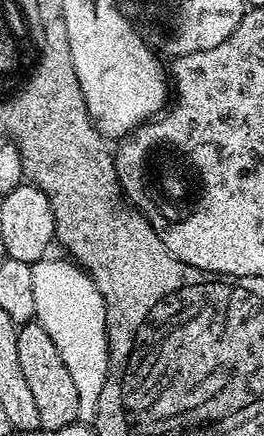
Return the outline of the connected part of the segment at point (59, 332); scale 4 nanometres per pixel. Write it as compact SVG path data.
M46 256L40 262L32 263L31 281L35 292L36 321L40 322L43 328L47 328L47 336L55 340L55 348L59 348L59 356L63 356L63 364L67 364L67 372L71 372L71 381L79 392L81 418L89 420L97 412L99 392L103 392L109 367L109 332L105 329L105 301L97 285L80 266L64 257L53 257Z

